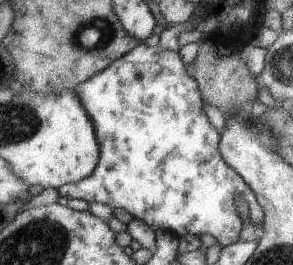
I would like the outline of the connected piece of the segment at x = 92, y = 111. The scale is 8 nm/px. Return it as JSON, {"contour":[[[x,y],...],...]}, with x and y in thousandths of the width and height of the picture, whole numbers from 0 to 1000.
{"contour":[[[471,166],[413,230],[389,230],[324,291],[253,332],[283,408],[324,468],[341,604],[317,657],[259,691],[198,709],[205,740],[276,747],[300,766],[358,770],[382,789],[430,792],[529,868],[577,868],[611,898],[638,883],[734,891],[761,932],[812,913],[833,834],[809,804],[795,740],[826,736],[850,774],[850,834],[898,842],[901,796],[867,721],[792,642],[747,581],[754,506],[727,483],[696,423],[696,392],[648,268],[608,196],[539,174]]]}

